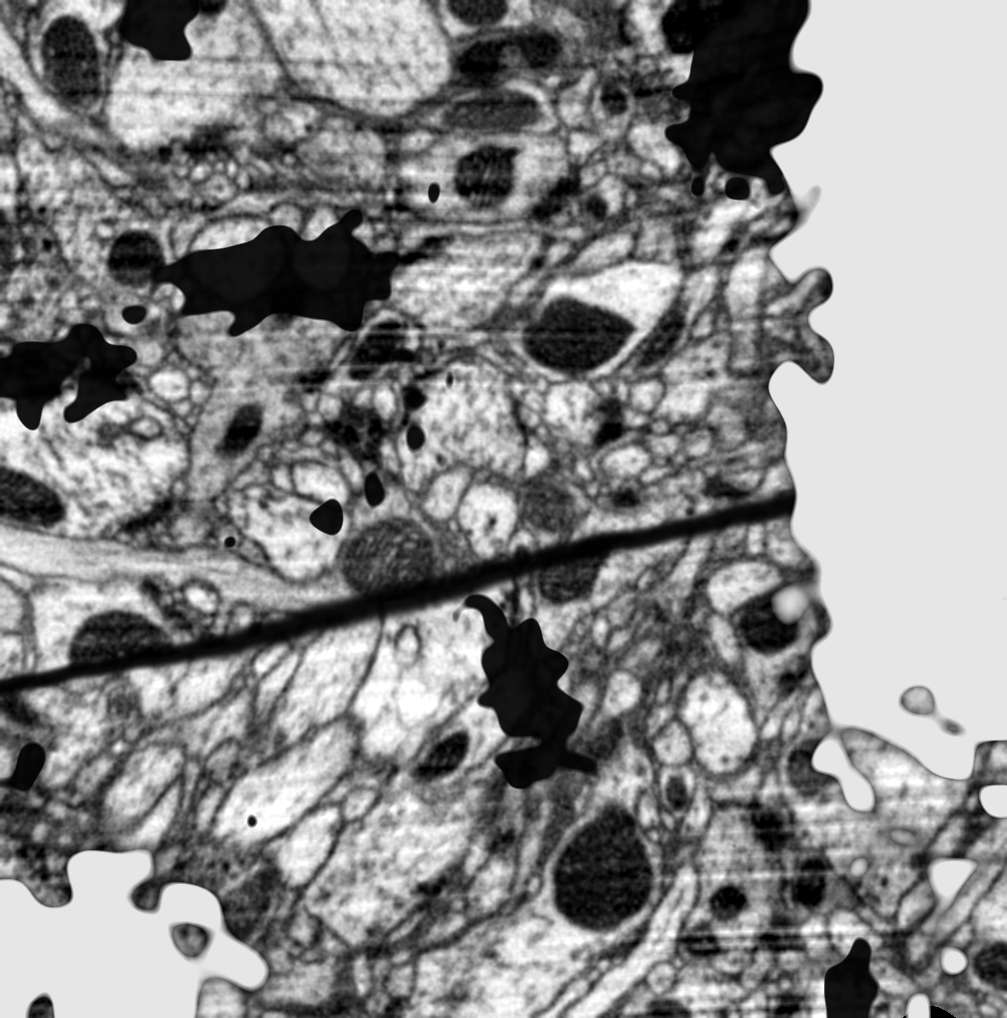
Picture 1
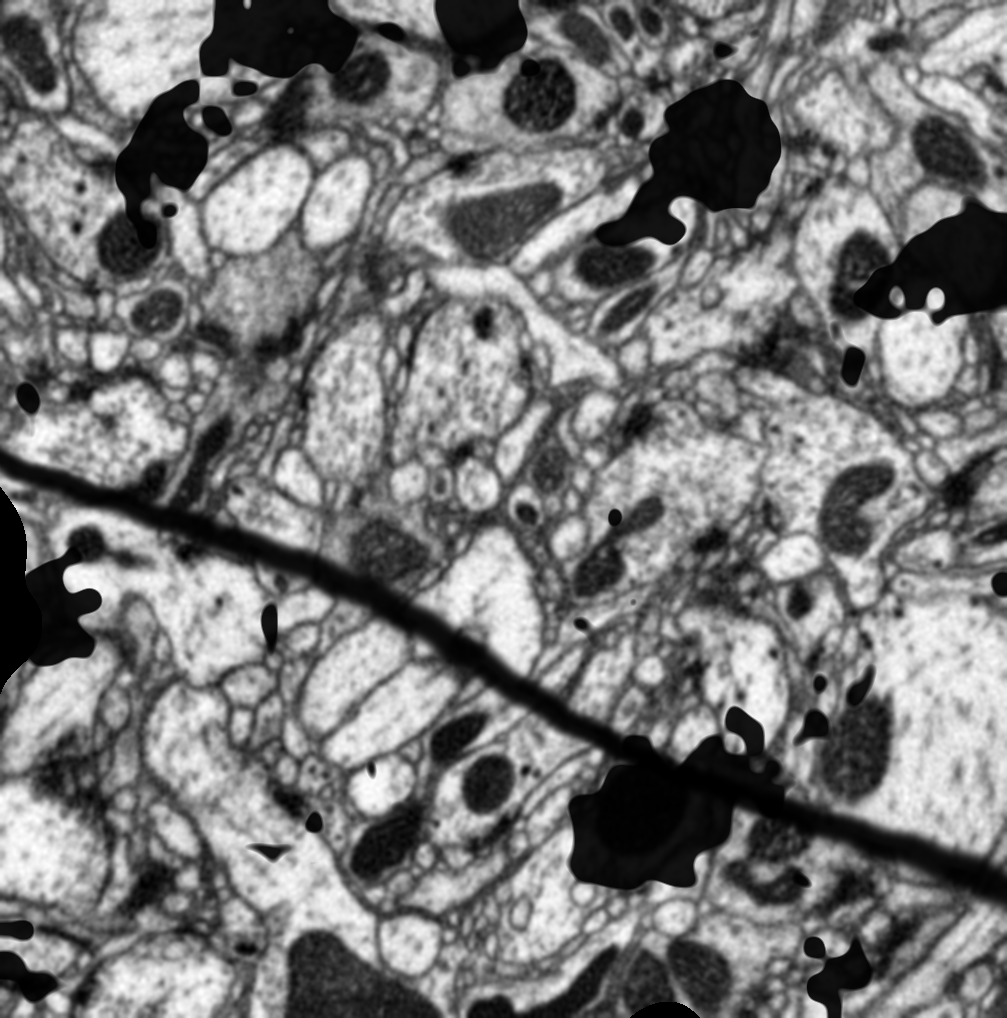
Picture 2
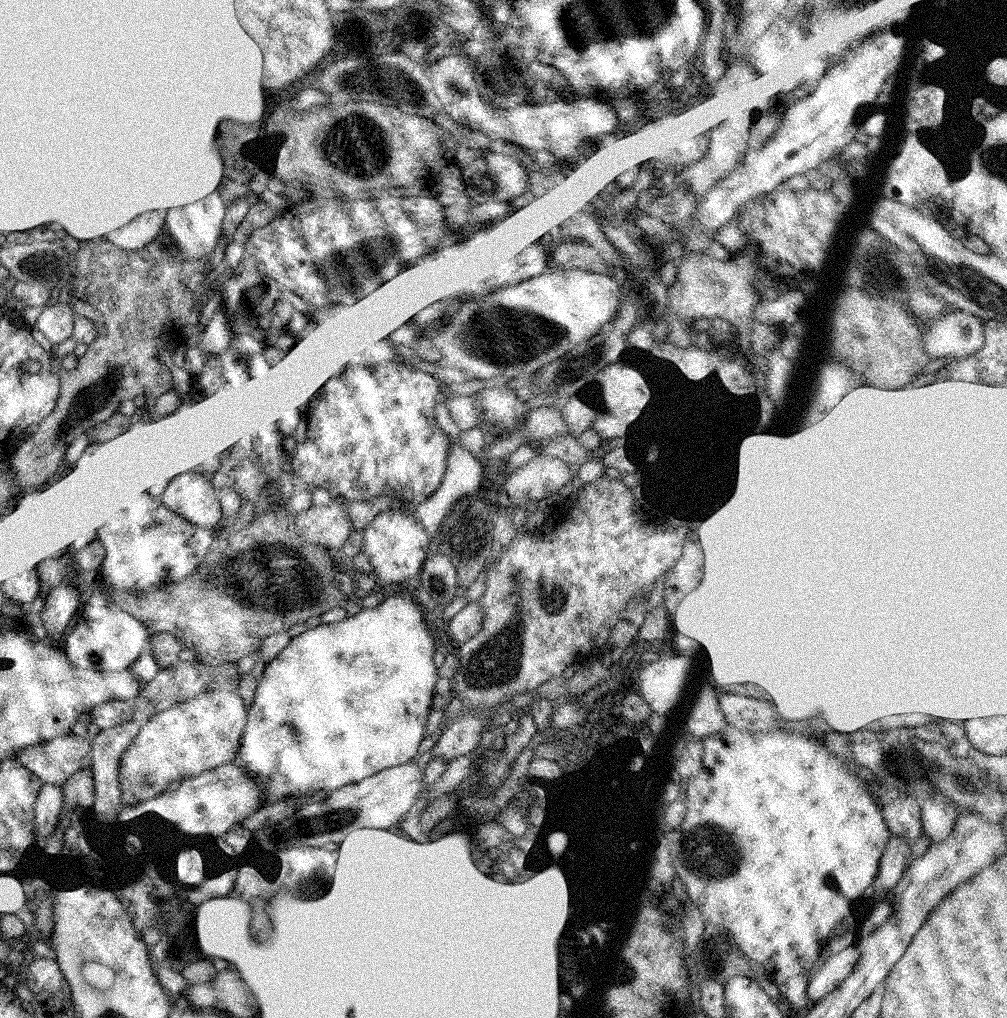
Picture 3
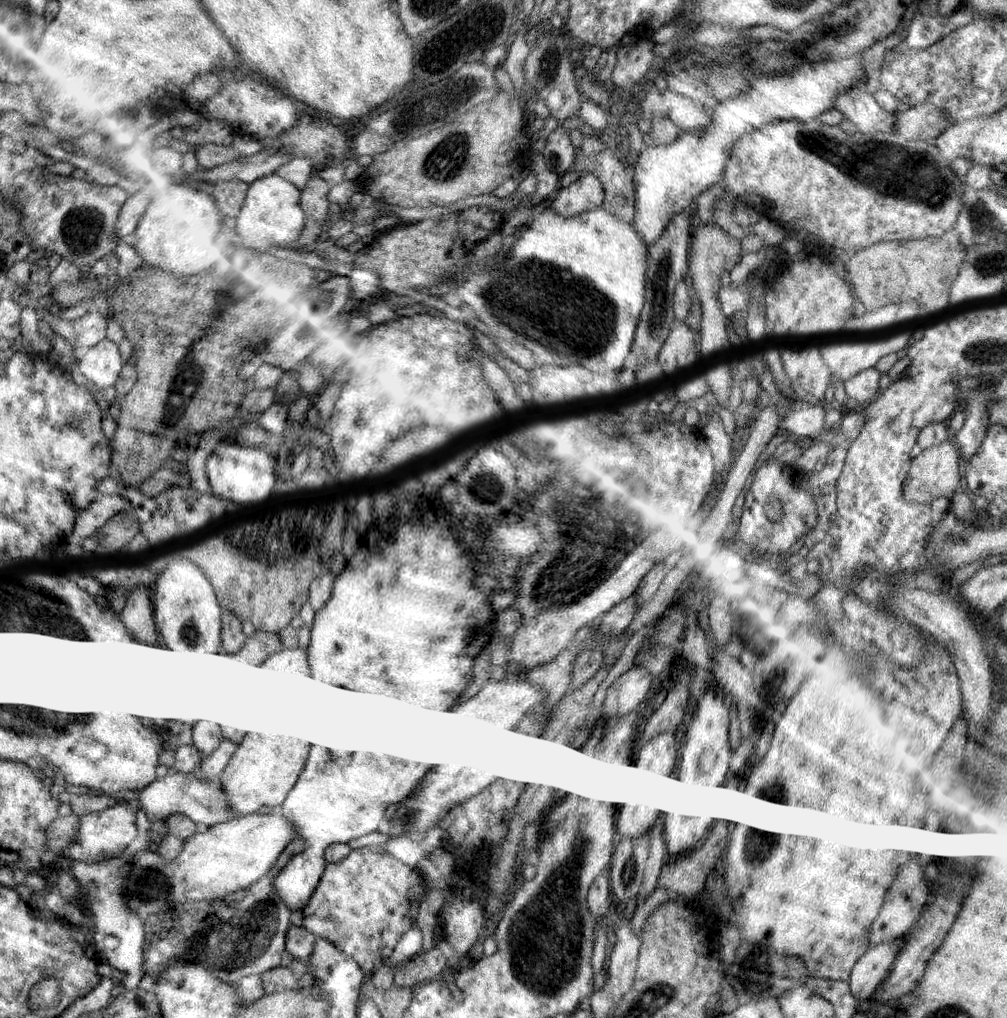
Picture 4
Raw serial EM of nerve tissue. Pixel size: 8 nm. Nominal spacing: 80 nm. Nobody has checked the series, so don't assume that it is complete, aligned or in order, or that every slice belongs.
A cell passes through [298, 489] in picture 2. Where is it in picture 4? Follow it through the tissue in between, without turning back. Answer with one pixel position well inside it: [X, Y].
[230, 472]

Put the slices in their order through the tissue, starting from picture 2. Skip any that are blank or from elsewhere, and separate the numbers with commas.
2, 3, 1, 4

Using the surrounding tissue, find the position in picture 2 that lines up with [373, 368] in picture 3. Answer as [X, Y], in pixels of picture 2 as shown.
[474, 297]

